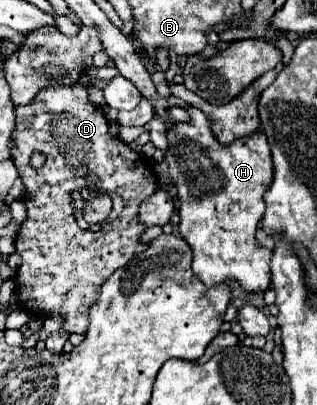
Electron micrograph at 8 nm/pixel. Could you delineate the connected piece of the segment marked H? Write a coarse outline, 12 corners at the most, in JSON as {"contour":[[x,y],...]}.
{"contour":[[203,112],[167,132],[179,234],[211,288],[271,288],[255,240],[263,134],[223,146]]}

